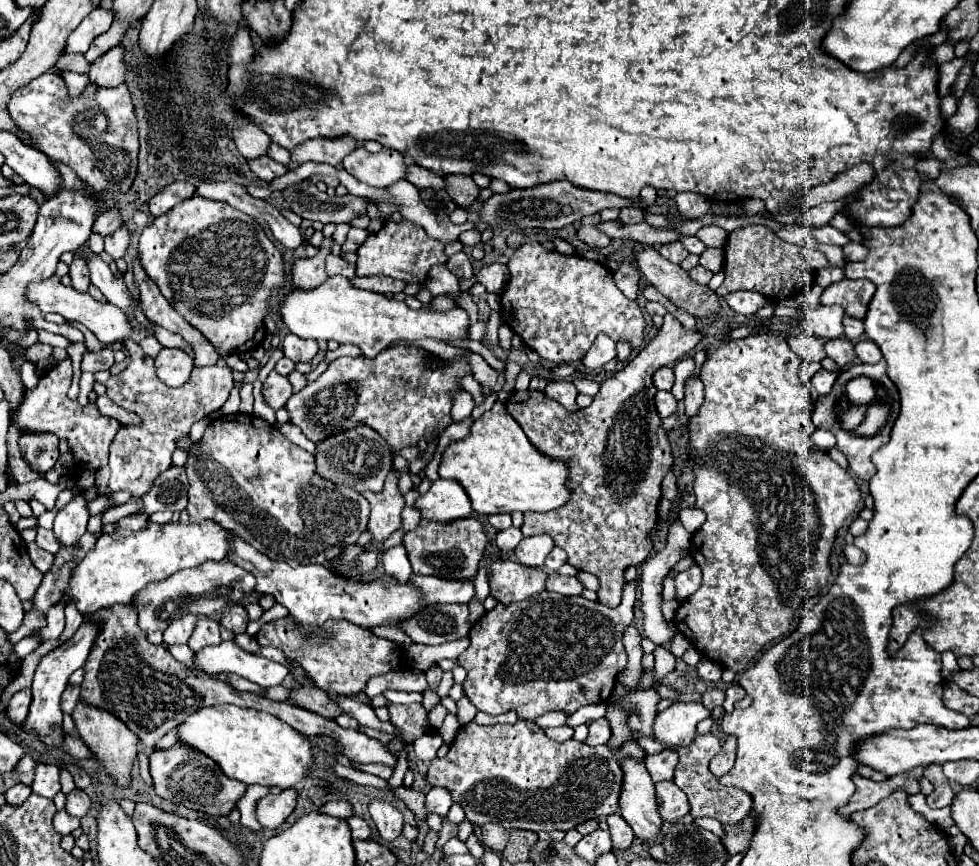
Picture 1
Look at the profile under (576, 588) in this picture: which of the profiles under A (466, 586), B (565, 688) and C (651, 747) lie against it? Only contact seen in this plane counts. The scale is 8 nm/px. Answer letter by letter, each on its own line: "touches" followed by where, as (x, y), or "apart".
A: apart
B: touches (562, 594)
C: apart

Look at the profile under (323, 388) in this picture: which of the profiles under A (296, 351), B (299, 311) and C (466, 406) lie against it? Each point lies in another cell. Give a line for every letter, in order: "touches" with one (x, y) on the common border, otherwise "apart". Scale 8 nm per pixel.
A: apart
B: touches (376, 355)
C: touches (453, 404)

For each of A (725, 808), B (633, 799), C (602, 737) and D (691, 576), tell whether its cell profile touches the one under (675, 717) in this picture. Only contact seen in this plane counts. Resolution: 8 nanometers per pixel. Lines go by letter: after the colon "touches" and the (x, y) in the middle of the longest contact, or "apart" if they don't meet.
A: touches (687, 746)
B: apart
C: apart
D: apart

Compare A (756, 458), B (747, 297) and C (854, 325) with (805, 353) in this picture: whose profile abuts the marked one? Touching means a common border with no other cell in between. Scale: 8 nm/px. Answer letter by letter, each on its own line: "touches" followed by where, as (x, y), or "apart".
A: touches (793, 350)
B: apart
C: apart

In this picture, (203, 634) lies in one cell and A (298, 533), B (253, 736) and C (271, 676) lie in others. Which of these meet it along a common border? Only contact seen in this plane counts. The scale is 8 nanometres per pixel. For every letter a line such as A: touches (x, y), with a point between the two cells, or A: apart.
A: apart
B: apart
C: touches (209, 645)

